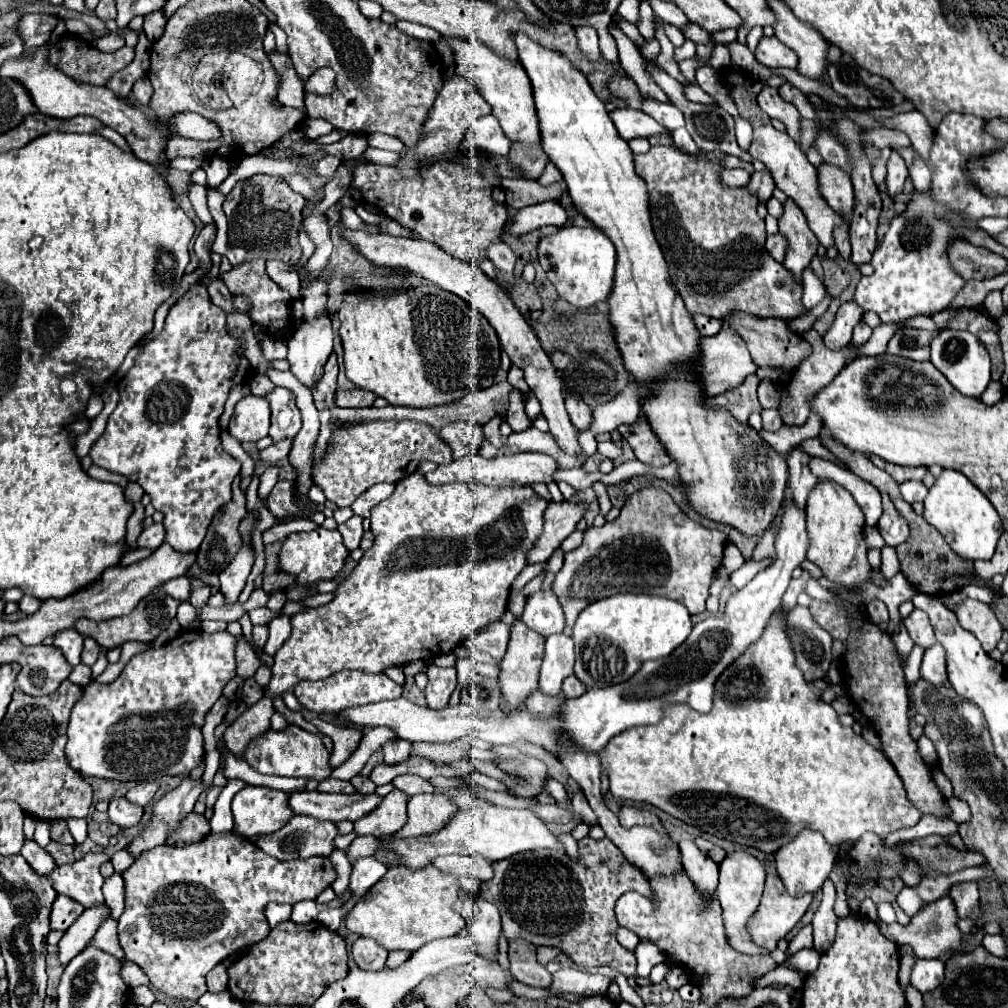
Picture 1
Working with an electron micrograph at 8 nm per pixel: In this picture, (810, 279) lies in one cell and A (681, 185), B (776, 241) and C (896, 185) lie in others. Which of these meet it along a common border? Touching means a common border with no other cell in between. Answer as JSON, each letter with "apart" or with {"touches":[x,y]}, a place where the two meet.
{"A":{"touches":[801,297]},"B":"apart","C":"apart"}

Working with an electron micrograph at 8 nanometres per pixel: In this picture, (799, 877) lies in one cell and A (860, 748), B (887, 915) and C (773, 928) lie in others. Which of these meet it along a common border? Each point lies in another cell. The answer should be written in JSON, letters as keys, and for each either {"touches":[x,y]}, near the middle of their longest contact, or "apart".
{"A":{"touches":[807,830]},"B":"apart","C":{"touches":[785,888]}}

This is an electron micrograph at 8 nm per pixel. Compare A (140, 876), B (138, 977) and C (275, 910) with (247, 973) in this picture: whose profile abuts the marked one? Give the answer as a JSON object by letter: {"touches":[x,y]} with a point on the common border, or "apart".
{"A":{"touches":[259,942]},"B":"apart","C":{"touches":[279,922]}}

